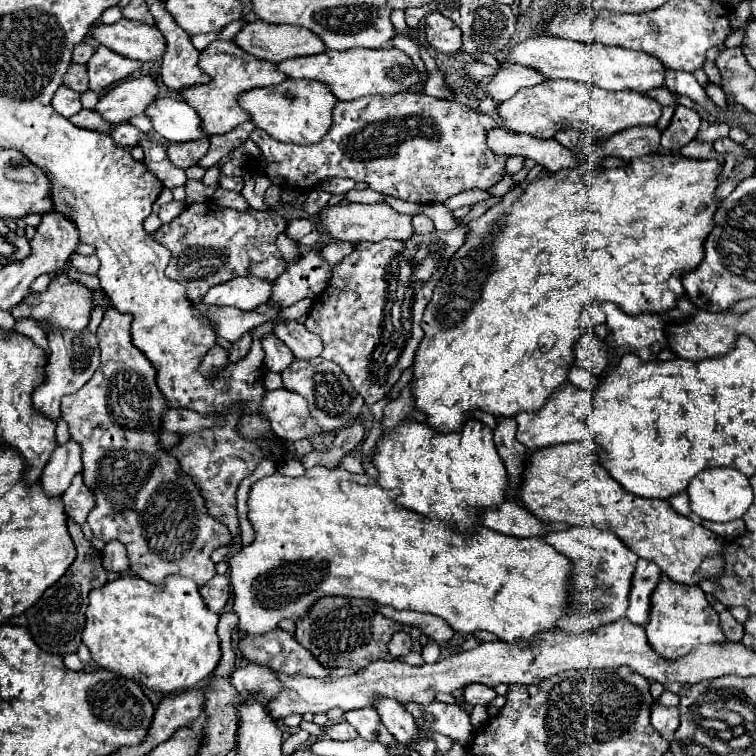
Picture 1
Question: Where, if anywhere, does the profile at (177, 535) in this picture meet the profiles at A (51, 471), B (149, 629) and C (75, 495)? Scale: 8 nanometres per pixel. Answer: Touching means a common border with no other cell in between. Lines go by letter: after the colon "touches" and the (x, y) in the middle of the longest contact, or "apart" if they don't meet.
A: touches (80, 451)
B: touches (166, 579)
C: touches (92, 495)

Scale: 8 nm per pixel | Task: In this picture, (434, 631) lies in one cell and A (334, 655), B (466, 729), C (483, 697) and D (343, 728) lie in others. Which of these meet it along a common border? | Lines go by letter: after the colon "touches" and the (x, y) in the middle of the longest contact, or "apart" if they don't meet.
A: touches (388, 616)
B: apart
C: apart
D: apart

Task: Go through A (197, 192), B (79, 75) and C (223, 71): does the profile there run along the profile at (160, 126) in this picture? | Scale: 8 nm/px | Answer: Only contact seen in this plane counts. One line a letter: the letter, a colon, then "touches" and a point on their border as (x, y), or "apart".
A: apart
B: apart
C: touches (197, 114)

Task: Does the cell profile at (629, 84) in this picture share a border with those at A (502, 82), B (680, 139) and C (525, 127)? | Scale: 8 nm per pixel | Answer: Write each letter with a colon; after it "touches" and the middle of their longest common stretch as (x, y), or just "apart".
A: touches (525, 66)
B: apart
C: touches (595, 85)

